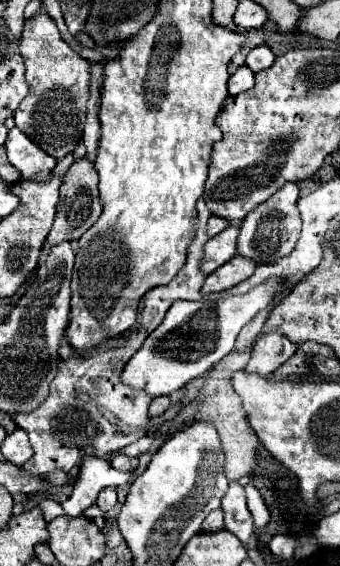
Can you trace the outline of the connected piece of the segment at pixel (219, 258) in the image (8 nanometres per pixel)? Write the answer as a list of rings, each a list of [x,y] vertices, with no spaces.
[[[228,226],[222,230],[222,234],[210,238],[204,246],[204,258],[202,258],[202,274],[208,276],[222,264],[226,264],[236,254],[236,238],[238,238],[238,226]]]

